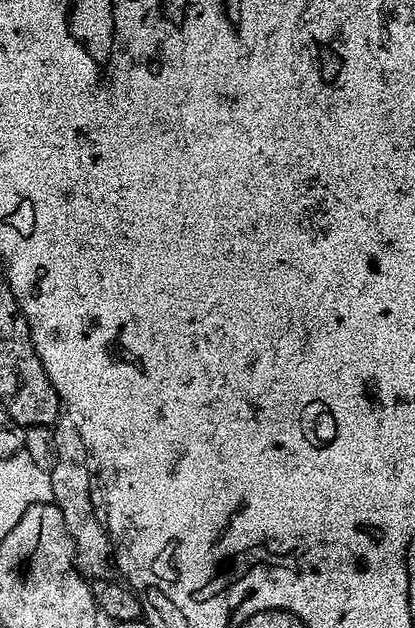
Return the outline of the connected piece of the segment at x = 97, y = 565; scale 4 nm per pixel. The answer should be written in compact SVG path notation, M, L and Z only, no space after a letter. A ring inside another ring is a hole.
M62 415L52 429L55 434L55 466L49 469L51 494L59 514L63 514L63 522L67 522L67 534L71 534L73 539L77 568L90 581L110 579L115 572L113 546L109 543L102 517L94 514L91 506L91 486L95 483L95 476L91 471L89 451L69 416Z

